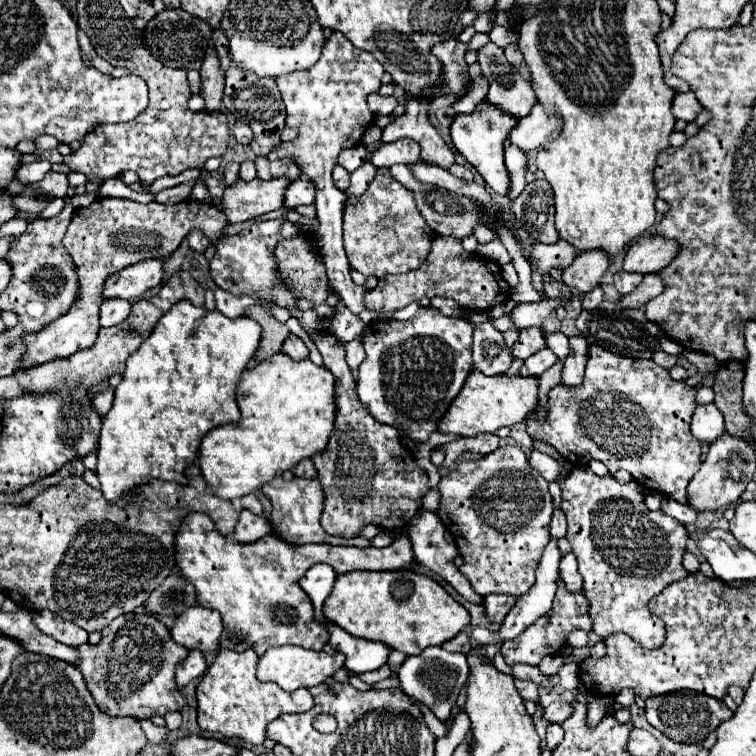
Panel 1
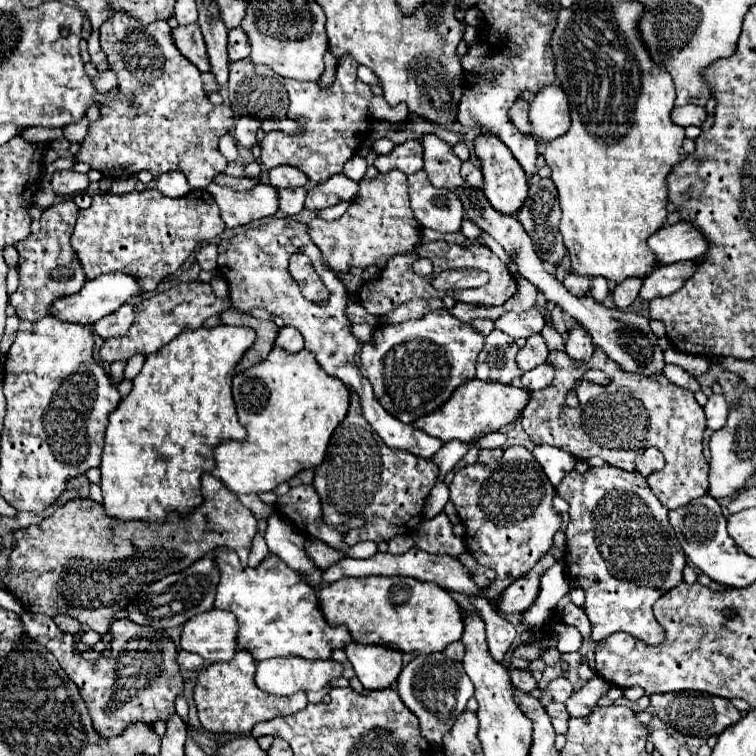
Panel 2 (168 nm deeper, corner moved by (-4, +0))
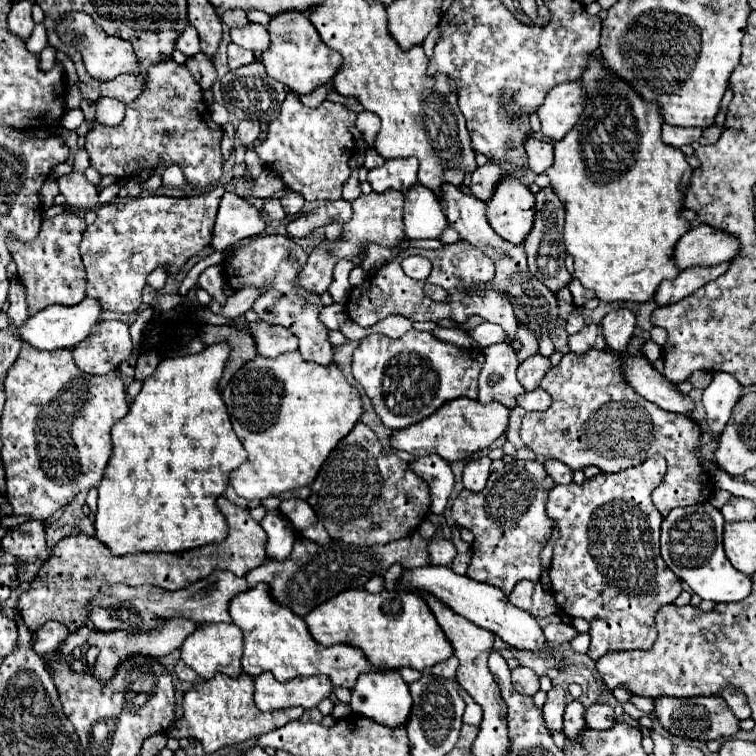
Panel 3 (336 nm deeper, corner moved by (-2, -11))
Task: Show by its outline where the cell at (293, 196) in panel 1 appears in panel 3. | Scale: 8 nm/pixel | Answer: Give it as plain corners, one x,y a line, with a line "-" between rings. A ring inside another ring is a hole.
267,199
267,201
265,201
265,205
263,205
263,211
265,211
265,213
267,213
267,217
269,217
269,219
273,219
273,221
289,219
289,215
287,215
287,213
285,213
285,209
281,207
279,199

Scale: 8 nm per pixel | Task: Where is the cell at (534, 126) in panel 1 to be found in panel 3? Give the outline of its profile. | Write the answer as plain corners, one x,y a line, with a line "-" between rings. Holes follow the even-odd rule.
577,81
553,87
545,97
545,103
537,109
541,133
555,141
563,139
563,135
577,123
579,111
583,111
583,87
579,87

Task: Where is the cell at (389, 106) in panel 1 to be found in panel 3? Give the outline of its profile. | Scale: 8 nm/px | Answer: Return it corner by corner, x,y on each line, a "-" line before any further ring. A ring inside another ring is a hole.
363,111
363,113
357,115
355,127
363,133
363,137
365,137
369,143
373,143
375,135
377,135
377,131
379,131
379,117
373,115
371,111

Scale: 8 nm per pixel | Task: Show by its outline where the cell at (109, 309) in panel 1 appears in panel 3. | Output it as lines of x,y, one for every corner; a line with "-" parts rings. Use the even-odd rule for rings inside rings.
103,321
89,339
73,347
75,363
91,373
105,375
115,371
133,351
129,325
123,321

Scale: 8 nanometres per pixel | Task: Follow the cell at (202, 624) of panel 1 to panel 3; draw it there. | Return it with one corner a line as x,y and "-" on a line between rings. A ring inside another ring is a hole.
209,623
191,633
181,645
181,659
193,667
203,679
213,677
215,673
227,673
235,677
241,673
241,655
243,655
243,635
233,623

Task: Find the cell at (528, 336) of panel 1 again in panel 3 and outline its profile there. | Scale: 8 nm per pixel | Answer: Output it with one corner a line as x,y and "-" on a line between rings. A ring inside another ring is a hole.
535,353
531,357
527,357
519,369
517,369
517,379
521,381
521,385
527,389
527,391
533,391
539,387
539,381
543,379
543,375
547,373
547,369
551,367
549,359
543,357
541,353

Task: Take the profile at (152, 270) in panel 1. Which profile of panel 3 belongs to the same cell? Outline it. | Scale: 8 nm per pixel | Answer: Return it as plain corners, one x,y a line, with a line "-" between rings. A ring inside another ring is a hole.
85,297
81,303
73,305
73,307
63,307
63,305
51,305
43,311
39,311
37,315
29,317
23,327
19,329
19,335
23,337
23,341
31,343
37,349
61,349
61,347
75,347
75,343
81,343
87,339
87,335
91,335
91,331
101,323
101,315
103,315
103,305
93,299
93,297

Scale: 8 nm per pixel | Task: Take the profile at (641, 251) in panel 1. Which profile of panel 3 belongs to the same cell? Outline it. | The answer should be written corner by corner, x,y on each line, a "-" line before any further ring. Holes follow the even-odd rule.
697,225
677,241
673,249
673,263
681,271
691,267
713,267
735,257
737,249
739,243
735,243
731,235
707,225

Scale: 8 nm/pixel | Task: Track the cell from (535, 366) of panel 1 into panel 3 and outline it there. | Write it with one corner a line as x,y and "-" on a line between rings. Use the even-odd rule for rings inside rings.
537,387
535,391
529,391
525,395
521,395
517,399
517,403
525,409
525,411
545,411
551,405
551,397
547,395
547,391
543,391
541,387

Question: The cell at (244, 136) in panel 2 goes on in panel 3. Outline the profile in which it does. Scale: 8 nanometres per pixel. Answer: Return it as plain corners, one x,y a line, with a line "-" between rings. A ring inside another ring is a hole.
241,121
237,127
237,139
245,147
249,147
259,137
259,133
261,133
261,129
259,129
259,123
255,123
255,121

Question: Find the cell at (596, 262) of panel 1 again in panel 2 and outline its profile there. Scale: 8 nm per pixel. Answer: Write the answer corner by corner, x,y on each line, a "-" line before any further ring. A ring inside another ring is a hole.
569,274
565,278
565,288
569,292
573,292
573,296
585,296
587,290
589,290
589,282
591,282
591,278
577,276
577,274

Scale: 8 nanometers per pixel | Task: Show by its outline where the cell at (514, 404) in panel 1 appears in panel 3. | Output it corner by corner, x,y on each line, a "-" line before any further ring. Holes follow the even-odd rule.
459,397
451,403
445,403
435,411
435,415
427,417
425,421
419,421
403,431
397,431
391,435
391,447
411,453
413,457
423,457
427,453
437,453
445,461
461,461
467,459
471,453
487,449
495,439
505,435
509,427
511,411
503,403
487,403
483,405
477,399

